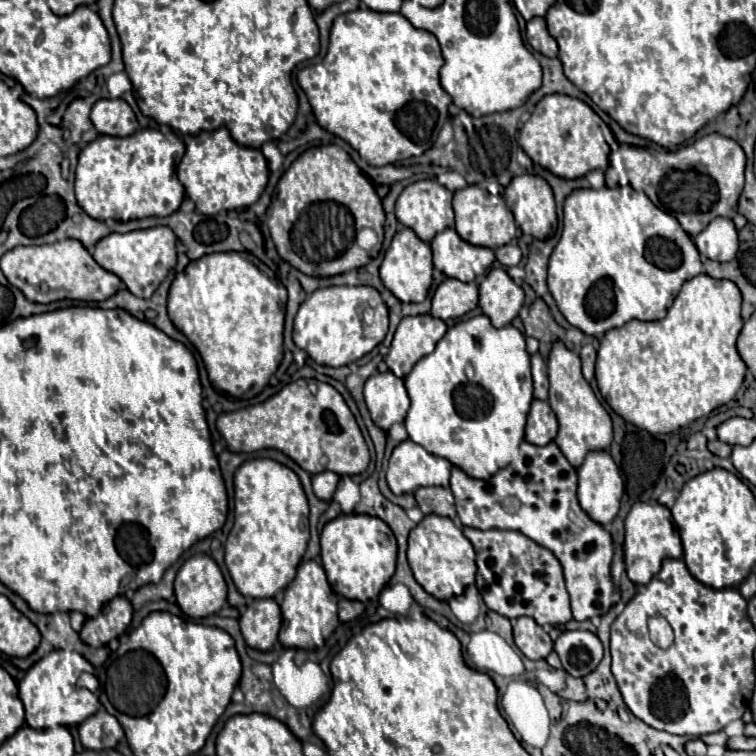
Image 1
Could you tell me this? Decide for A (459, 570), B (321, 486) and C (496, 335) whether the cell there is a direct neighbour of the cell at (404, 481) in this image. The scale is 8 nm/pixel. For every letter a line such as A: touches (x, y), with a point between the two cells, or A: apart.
A: apart
B: apart
C: touches (429, 451)

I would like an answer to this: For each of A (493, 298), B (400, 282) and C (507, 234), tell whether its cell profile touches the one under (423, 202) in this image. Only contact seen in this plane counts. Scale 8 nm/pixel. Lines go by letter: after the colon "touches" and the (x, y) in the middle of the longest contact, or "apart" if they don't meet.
A: apart
B: touches (415, 233)
C: touches (453, 210)

